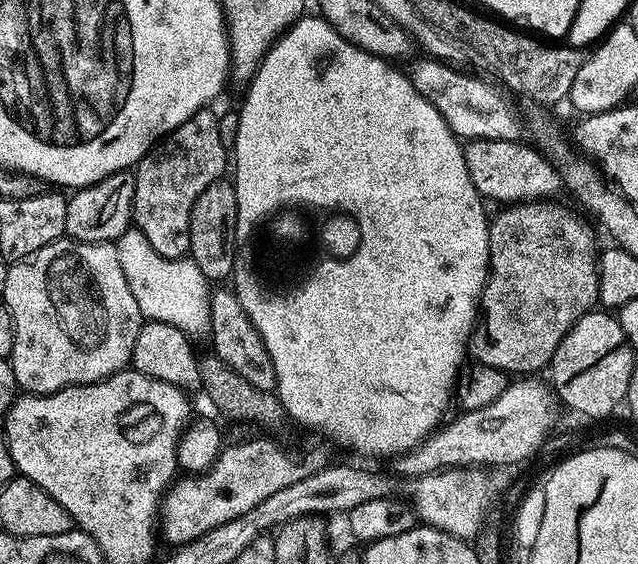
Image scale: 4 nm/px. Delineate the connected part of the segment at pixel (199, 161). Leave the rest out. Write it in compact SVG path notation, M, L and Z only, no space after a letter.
M206 107L161 138L135 166L132 224L147 235L147 243L167 259L189 252L189 223L195 199L211 183L222 180L227 150L219 139L218 114Z

